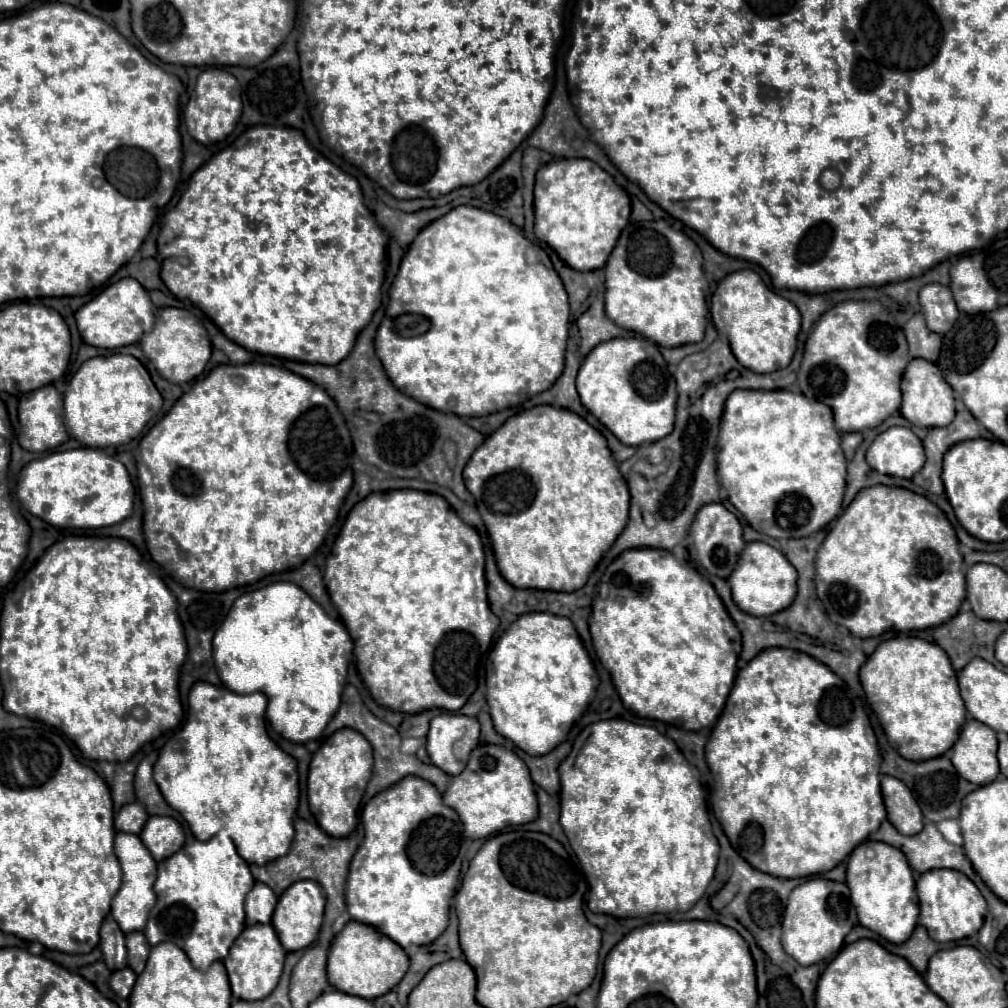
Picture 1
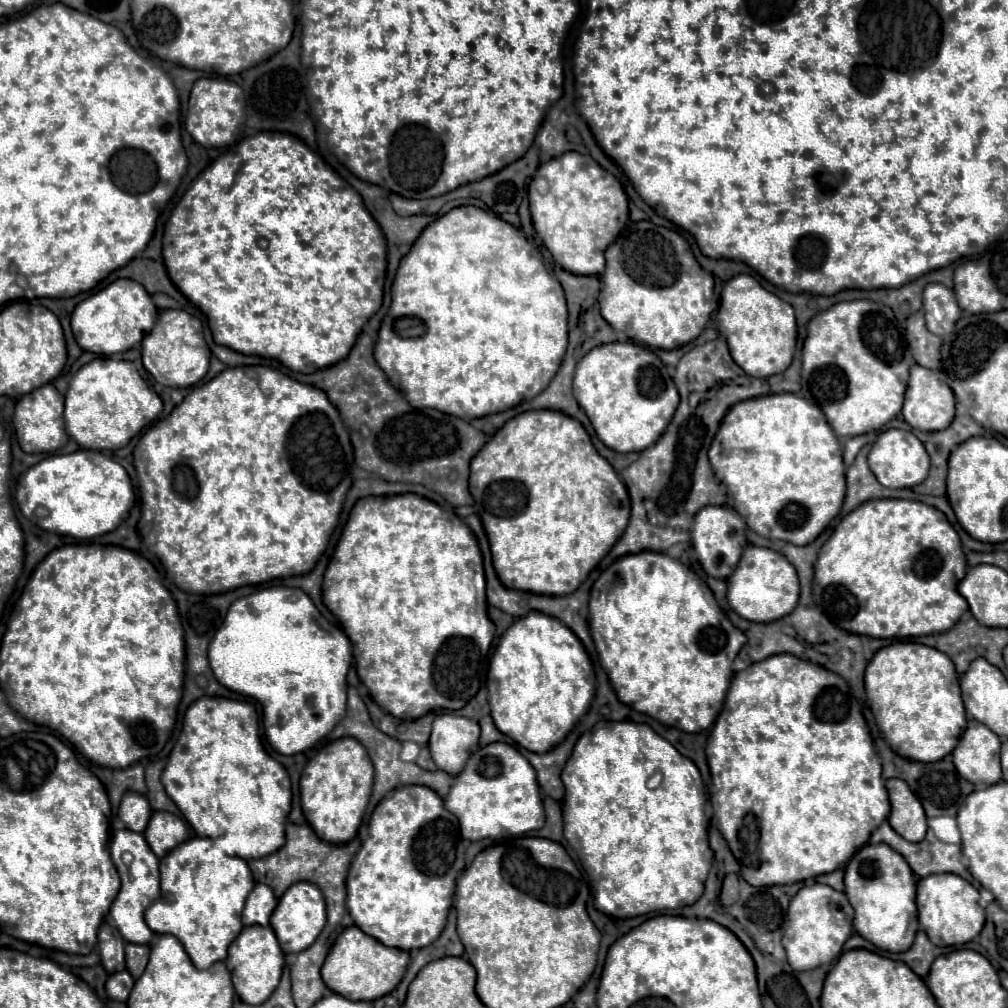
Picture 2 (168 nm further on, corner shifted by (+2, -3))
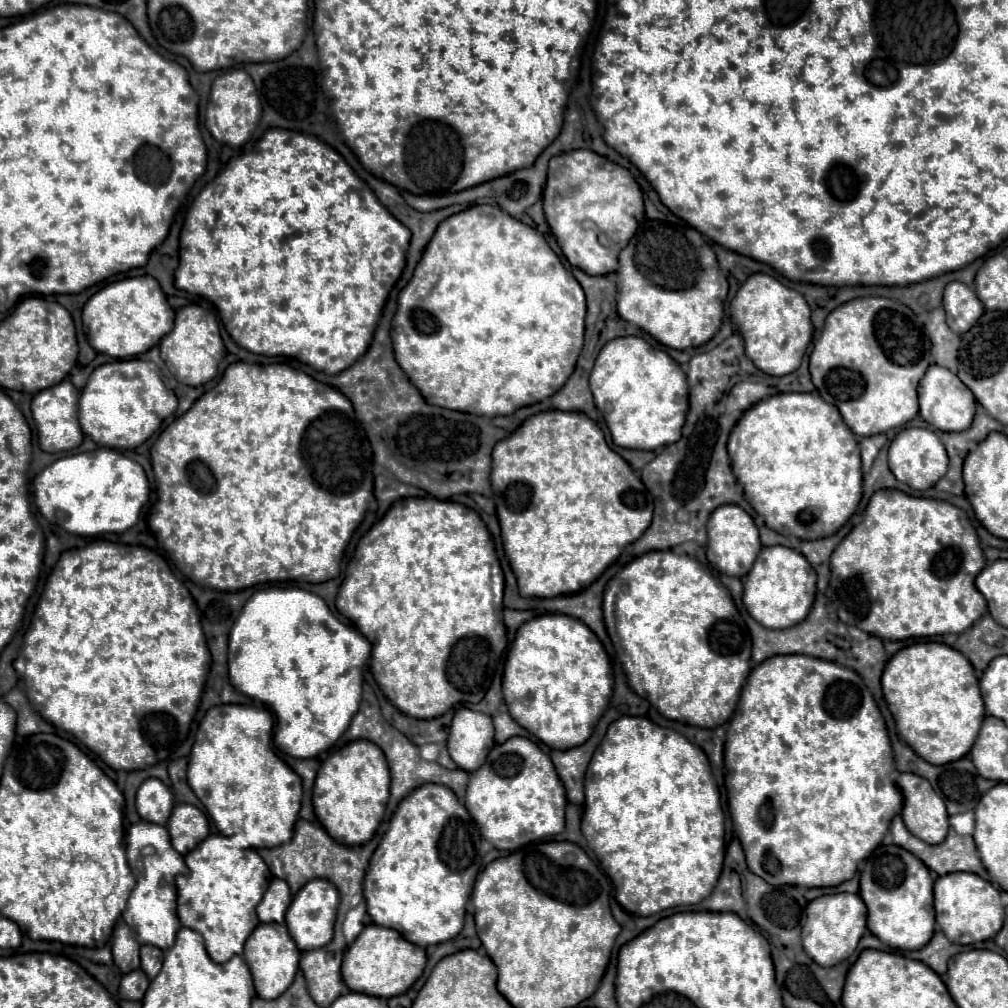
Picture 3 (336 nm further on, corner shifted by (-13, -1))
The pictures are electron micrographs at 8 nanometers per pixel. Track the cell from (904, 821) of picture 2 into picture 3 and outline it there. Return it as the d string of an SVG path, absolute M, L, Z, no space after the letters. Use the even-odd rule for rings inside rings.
M899 774L897 786L903 792L901 818L907 830L927 844L945 840L949 822L945 802L935 794L931 784L917 774Z

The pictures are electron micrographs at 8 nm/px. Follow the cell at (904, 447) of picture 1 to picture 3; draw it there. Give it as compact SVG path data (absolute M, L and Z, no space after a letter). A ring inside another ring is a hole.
M905 428L891 440L889 468L899 482L903 482L915 490L927 490L947 472L947 452L933 430Z

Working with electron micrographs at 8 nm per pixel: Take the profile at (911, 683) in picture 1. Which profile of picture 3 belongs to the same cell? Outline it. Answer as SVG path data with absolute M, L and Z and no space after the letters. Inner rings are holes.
M919 642L901 648L893 658L887 662L883 670L883 694L887 706L895 718L897 734L903 742L907 742L923 760L929 764L949 764L963 758L979 734L979 728L985 718L985 702L981 696L981 676L975 676L971 662L957 650L941 642Z

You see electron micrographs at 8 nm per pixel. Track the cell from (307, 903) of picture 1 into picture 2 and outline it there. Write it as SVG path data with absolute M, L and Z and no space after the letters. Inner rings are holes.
M296 882L292 884L284 896L280 898L276 910L272 912L270 918L270 926L276 932L276 938L282 946L282 950L288 952L302 952L308 946L314 944L314 940L318 938L318 934L322 932L326 924L326 904L324 904L324 896L320 892L320 888L312 882Z

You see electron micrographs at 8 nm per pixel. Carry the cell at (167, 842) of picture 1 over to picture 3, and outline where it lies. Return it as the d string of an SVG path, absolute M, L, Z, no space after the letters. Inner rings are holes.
M177 804L173 808L171 820L167 822L171 844L179 854L191 852L209 834L209 824L205 814L191 804Z

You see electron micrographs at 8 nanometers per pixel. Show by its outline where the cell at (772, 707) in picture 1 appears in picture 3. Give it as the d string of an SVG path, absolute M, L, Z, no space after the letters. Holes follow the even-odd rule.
M803 654L773 656L761 662L759 666L755 666L747 678L747 684L743 686L741 700L737 704L735 716L729 722L727 740L725 740L725 786L729 814L733 820L735 834L743 846L749 870L773 886L791 884L791 886L815 888L815 886L837 886L845 880L851 880L857 870L857 862L867 858L879 846L893 816L899 814L903 808L903 794L899 786L889 780L893 768L895 768L893 752L891 752L883 716L873 696L869 694L869 690L863 686L861 676L855 670L837 666L835 662L829 662L829 660L803 656Z

